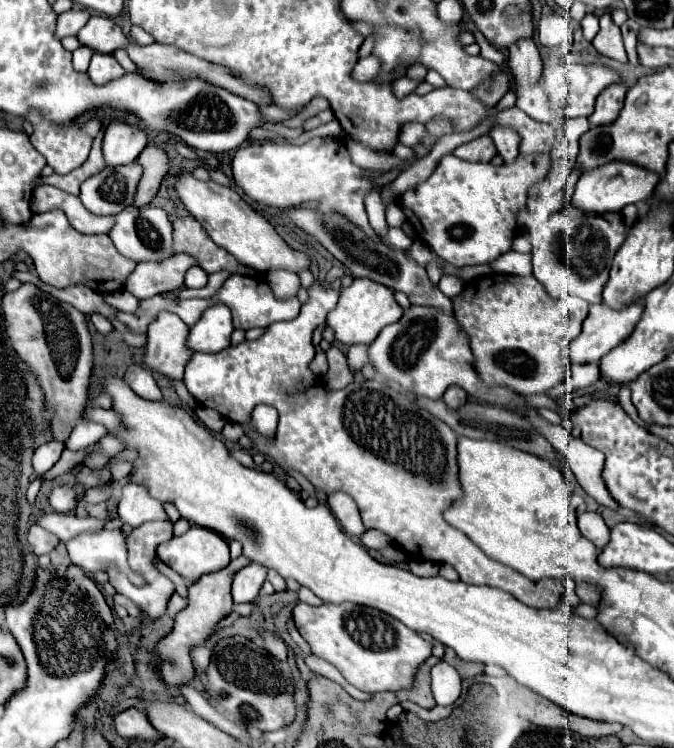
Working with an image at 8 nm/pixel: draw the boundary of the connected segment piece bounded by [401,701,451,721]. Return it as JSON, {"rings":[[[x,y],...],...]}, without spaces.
{"rings":[[[411,701],[401,703],[401,707],[403,707],[405,711],[415,713],[415,715],[421,717],[423,721],[441,721],[441,719],[449,717],[449,713],[451,713],[451,707],[433,707],[433,709],[423,709],[423,707],[419,707],[419,705],[411,703]]]}

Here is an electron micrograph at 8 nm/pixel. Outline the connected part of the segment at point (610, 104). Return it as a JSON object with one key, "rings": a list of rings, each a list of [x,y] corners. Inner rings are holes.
{"rings":[[[613,83],[613,85],[605,87],[597,97],[595,113],[589,117],[589,123],[591,125],[605,125],[605,123],[611,123],[613,119],[617,119],[621,107],[623,107],[625,93],[627,93],[625,85]]]}

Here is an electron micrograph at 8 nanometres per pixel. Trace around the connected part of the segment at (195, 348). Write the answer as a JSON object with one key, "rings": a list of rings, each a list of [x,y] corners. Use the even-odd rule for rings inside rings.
{"rings":[[[225,305],[209,307],[205,315],[201,315],[199,323],[195,323],[187,337],[187,347],[193,353],[217,353],[229,347],[229,339],[233,333],[233,323],[229,309]]]}

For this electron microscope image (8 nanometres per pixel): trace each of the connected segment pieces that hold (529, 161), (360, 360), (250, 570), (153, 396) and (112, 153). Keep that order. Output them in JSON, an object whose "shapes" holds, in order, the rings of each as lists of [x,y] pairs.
{"shapes":[[[[549,153],[519,155],[513,163],[469,163],[455,155],[437,161],[431,177],[405,191],[397,205],[409,223],[441,259],[455,267],[483,265],[511,251],[515,237],[515,211],[527,203],[529,187],[541,181],[551,167]]],[[[353,345],[353,347],[349,347],[349,351],[347,351],[347,365],[349,365],[349,369],[359,371],[367,363],[365,351],[367,351],[367,345]]],[[[249,563],[241,571],[237,571],[237,575],[233,577],[233,601],[251,603],[257,597],[265,581],[265,575],[267,575],[267,569],[259,563]]],[[[131,365],[123,377],[123,381],[143,399],[147,401],[161,401],[161,391],[151,375],[149,369],[141,367],[141,365]]],[[[111,123],[105,129],[105,137],[101,143],[105,165],[107,167],[127,165],[133,159],[137,159],[145,145],[147,145],[145,131],[125,123]]]]}

